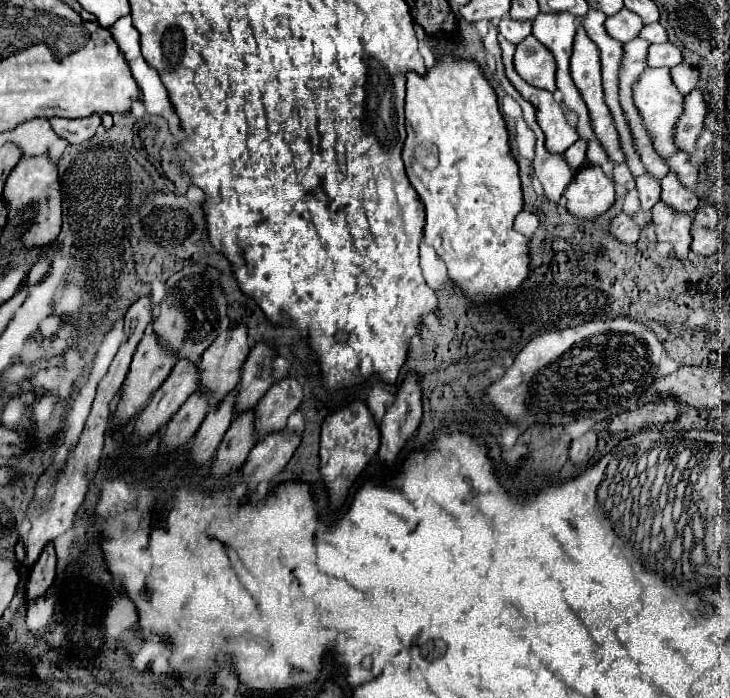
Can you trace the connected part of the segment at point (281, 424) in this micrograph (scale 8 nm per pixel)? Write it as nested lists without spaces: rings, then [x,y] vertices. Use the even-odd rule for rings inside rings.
[[[287,376],[277,380],[255,406],[257,440],[261,440],[269,432],[285,428],[289,414],[301,404],[301,400],[303,400],[303,386],[297,382],[297,378]]]

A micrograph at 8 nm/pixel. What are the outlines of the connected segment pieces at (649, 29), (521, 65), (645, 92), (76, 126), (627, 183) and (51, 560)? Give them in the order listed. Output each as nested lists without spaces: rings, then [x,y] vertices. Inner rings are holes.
[[[659,22],[645,26],[645,28],[641,30],[641,34],[639,34],[639,36],[641,36],[641,38],[645,38],[647,42],[651,42],[651,44],[667,42],[667,32],[665,32],[665,28],[663,28]]]
[[[527,36],[521,44],[517,44],[515,70],[519,72],[519,76],[523,76],[525,82],[535,88],[543,88],[549,92],[557,90],[555,58],[535,36]]]
[[[647,68],[641,74],[639,82],[635,84],[633,98],[635,98],[635,106],[643,114],[647,130],[651,132],[651,136],[655,140],[655,150],[659,150],[659,154],[663,154],[663,158],[671,158],[673,154],[681,152],[677,142],[675,142],[675,126],[677,126],[677,120],[683,114],[683,98],[685,96],[679,94],[679,90],[675,88],[675,84],[671,80],[671,70],[667,70],[667,68]]]
[[[93,114],[91,118],[85,120],[65,120],[65,118],[51,118],[49,120],[53,126],[53,132],[61,136],[63,140],[71,144],[81,144],[87,142],[89,138],[95,136],[97,128],[101,126],[101,116]]]
[[[625,162],[615,164],[615,168],[613,168],[613,180],[615,180],[617,184],[623,184],[627,190],[633,190],[633,188],[635,188],[635,178],[633,178],[633,174],[629,172],[629,166],[627,166]]]
[[[49,544],[47,548],[43,548],[39,560],[31,566],[31,572],[27,578],[27,588],[25,588],[27,602],[45,596],[45,592],[49,590],[49,586],[53,584],[53,578],[55,578],[55,564],[57,564],[55,550],[53,550],[53,544]]]

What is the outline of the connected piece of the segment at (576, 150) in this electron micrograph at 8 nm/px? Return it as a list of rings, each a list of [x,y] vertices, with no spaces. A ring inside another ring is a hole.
[[[579,138],[575,144],[571,144],[567,148],[565,158],[567,158],[567,162],[573,170],[579,170],[585,164],[585,158],[587,158],[587,142],[583,142],[583,138]]]

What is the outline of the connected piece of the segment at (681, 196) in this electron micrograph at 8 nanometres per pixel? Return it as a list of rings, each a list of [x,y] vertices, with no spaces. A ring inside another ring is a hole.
[[[669,172],[663,180],[661,180],[661,200],[667,202],[671,208],[675,210],[683,210],[683,212],[693,212],[699,204],[699,198],[695,194],[695,190],[689,190],[687,186],[681,184],[679,176],[675,172]]]

